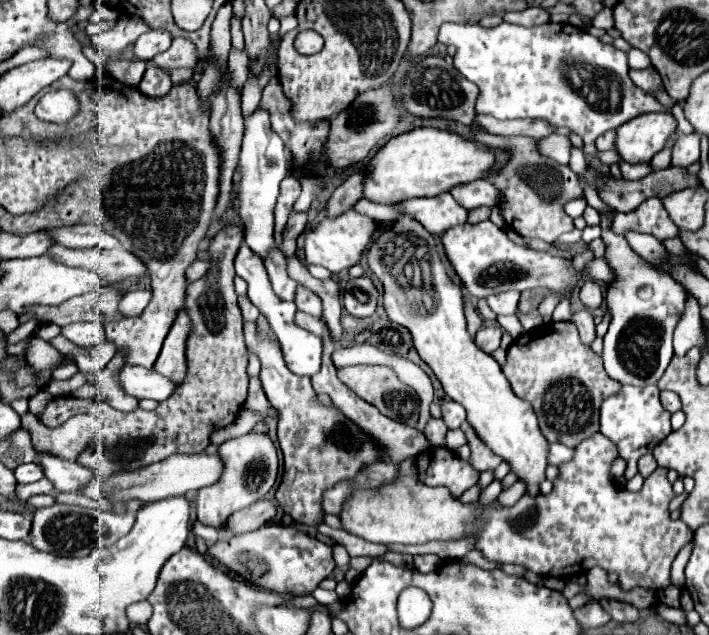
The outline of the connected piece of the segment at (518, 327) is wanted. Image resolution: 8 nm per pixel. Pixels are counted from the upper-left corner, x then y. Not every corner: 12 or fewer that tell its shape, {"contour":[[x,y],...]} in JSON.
{"contour":[[498,316],[498,324],[512,334],[522,336],[522,324],[516,316]]}

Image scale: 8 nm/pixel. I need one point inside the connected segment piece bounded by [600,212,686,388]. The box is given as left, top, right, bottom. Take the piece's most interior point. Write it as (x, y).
(644, 303)

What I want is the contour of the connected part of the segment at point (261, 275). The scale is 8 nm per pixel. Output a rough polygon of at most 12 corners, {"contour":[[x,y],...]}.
{"contour":[[246,244],[236,274],[266,316],[294,374],[316,374],[322,340],[294,322],[296,304],[272,292],[262,258]]}

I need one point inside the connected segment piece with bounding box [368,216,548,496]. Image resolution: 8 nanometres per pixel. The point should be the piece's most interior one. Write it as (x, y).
(418, 294)

